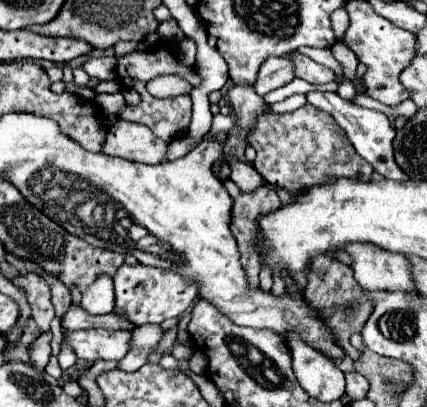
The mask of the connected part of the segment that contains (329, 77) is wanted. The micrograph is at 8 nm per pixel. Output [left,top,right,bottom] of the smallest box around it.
[290,52,334,84]

